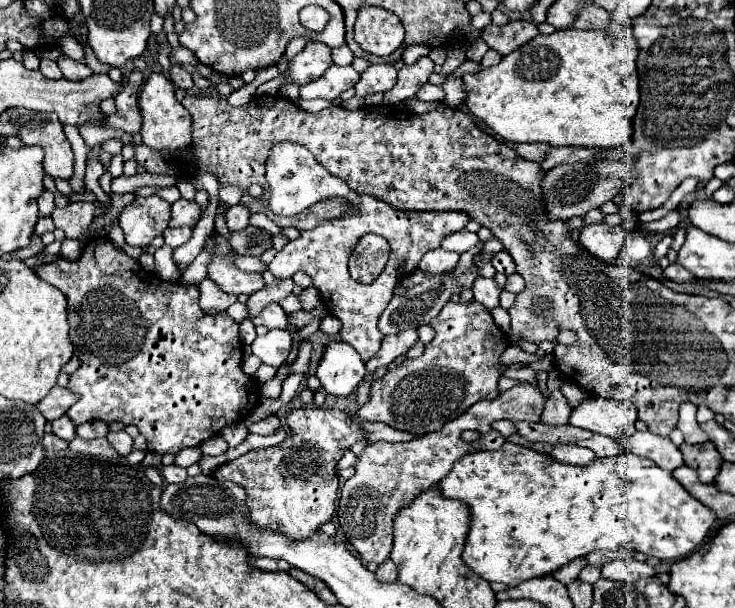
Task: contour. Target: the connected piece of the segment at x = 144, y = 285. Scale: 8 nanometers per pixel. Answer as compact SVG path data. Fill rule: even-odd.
M93 238L85 244L83 248L83 254L69 262L65 258L55 258L53 262L49 264L43 264L43 266L37 266L35 268L35 274L39 278L43 278L45 282L49 282L51 286L55 286L57 290L61 290L67 298L67 318L69 318L69 338L71 338L71 344L73 344L73 352L75 356L81 360L81 366L69 376L69 390L77 396L77 402L65 412L65 416L75 424L85 424L85 422L91 422L91 420L101 420L105 424L113 424L113 422L123 422L123 424L135 424L139 428L139 432L147 438L147 444L149 444L149 450L151 452L157 452L157 454L177 454L179 450L183 448L189 448L189 446L199 446L201 442L205 442L207 438L219 434L221 428L237 422L237 420L243 420L245 416L249 416L257 404L257 388L253 388L253 380L243 374L241 370L241 360L243 360L243 342L237 334L239 330L239 324L227 314L217 314L217 316L207 316L201 308L199 308L199 288L197 286L183 286L179 282L165 282L161 280L159 276L155 276L153 272L147 272L143 270L141 274L141 266L137 260L129 258L123 250L115 248L113 242L109 238Z

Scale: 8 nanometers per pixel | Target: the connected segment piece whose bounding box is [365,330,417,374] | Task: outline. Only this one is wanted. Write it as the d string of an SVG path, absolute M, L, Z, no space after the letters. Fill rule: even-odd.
M407 330L407 332L401 332L397 336L385 336L383 342L381 342L379 352L375 354L375 358L371 358L365 364L367 372L373 374L377 368L389 366L393 360L403 356L415 342L417 342L417 332L415 330Z

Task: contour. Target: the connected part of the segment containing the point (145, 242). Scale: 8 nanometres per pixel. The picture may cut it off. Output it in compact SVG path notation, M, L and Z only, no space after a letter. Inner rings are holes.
M159 196L135 198L119 214L119 226L123 228L125 242L129 246L149 246L169 224L171 204Z

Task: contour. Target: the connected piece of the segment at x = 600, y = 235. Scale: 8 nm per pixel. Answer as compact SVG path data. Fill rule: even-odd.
M605 222L583 226L579 242L595 256L601 256L605 262L613 262L623 250L627 230L623 226L609 226Z

